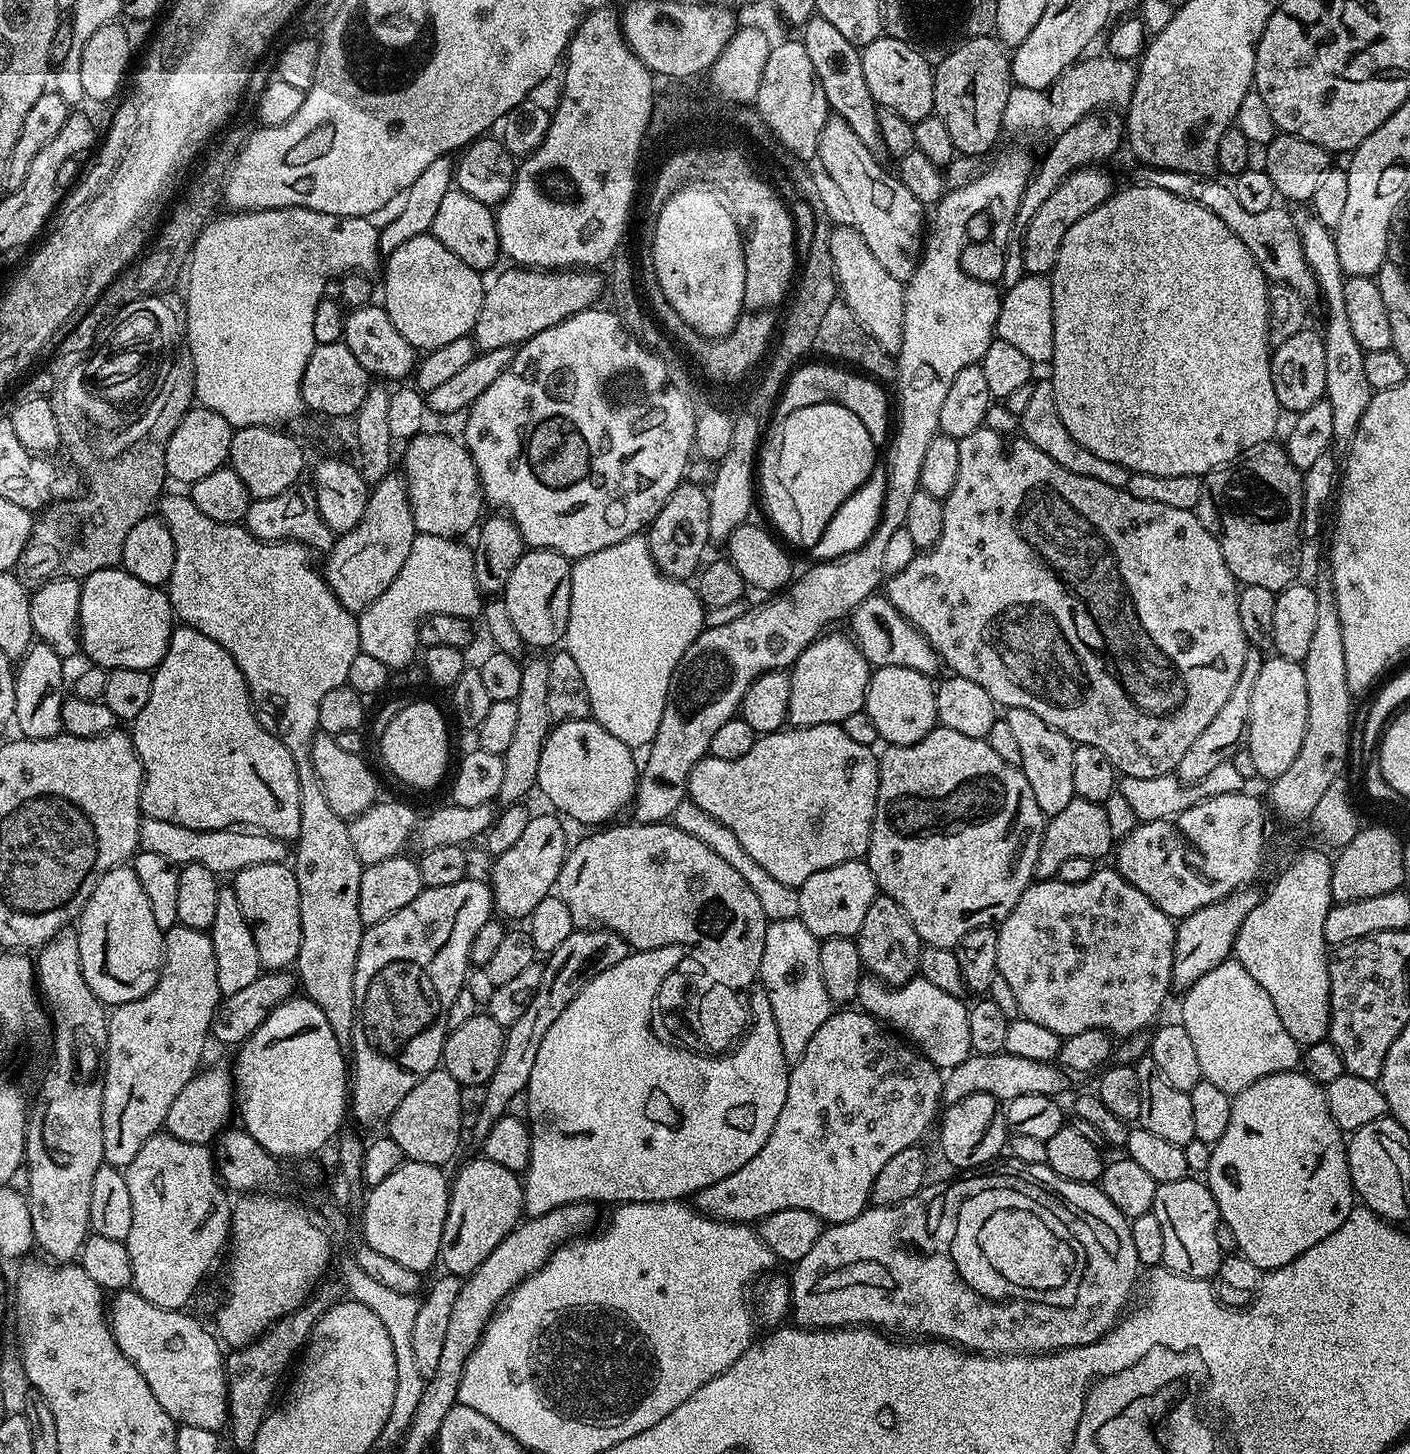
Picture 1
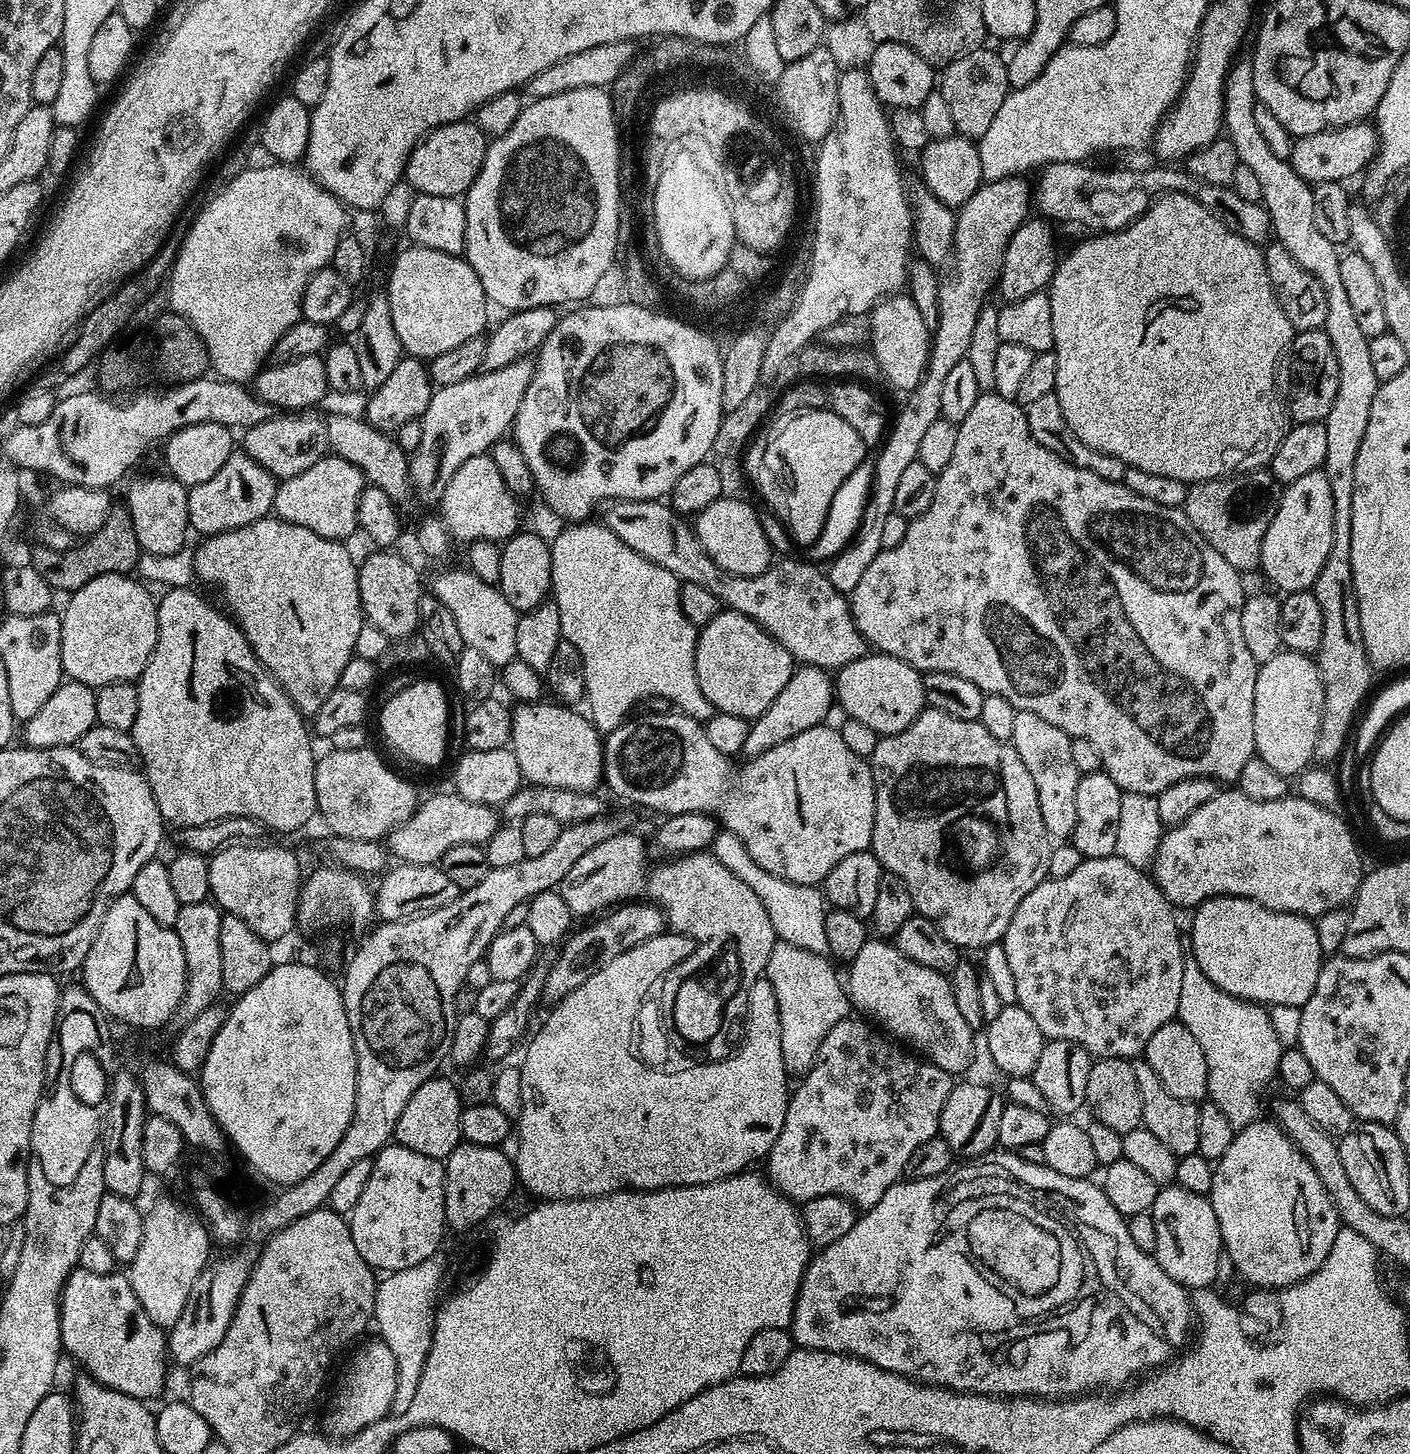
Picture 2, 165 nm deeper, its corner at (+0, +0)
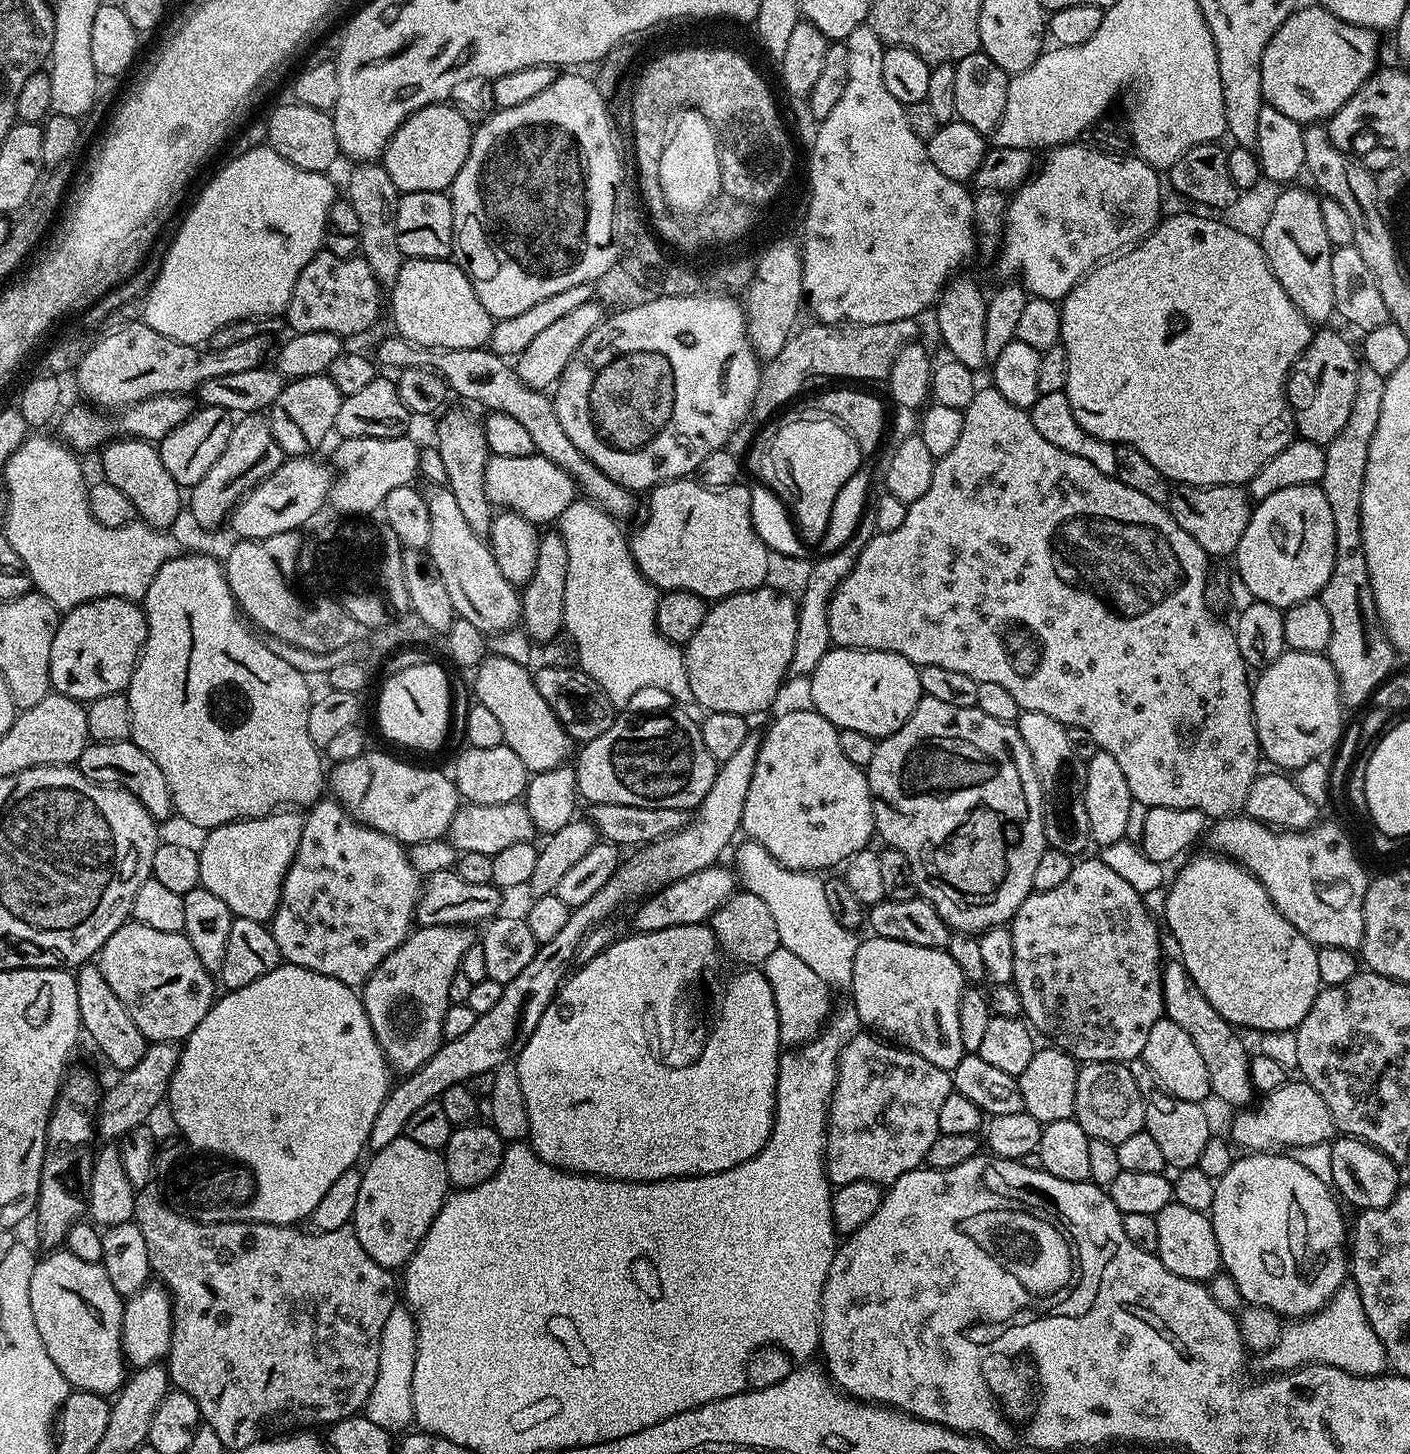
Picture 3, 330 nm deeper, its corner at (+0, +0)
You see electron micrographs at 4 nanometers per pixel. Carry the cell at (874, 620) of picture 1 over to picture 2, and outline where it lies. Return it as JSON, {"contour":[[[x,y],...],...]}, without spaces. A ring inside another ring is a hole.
{"contour":[[[613,500],[607,507],[602,517],[604,527],[609,528],[622,542],[626,542],[630,550],[670,570],[670,574],[674,574],[677,580],[685,584],[695,582],[698,586],[706,586],[706,590],[713,592],[725,609],[746,614],[746,618],[762,626],[764,631],[771,632],[775,640],[791,654],[793,661],[814,668],[839,670],[865,655],[863,652],[864,648],[866,649],[866,641],[856,628],[849,597],[843,592],[834,590],[834,586],[830,586],[827,575],[821,569],[819,572],[816,569],[819,567],[815,563],[803,564],[800,560],[780,558],[769,564],[762,574],[739,576],[722,570],[722,566],[712,561],[710,554],[706,554],[706,550],[701,546],[695,531],[689,525],[688,528],[684,525],[685,517],[667,503],[660,500]]]}

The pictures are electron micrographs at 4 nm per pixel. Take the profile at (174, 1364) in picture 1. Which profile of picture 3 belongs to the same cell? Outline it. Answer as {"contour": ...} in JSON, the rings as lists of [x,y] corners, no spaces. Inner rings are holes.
{"contour":[[[52,1250],[45,1260],[37,1263],[30,1278],[30,1307],[37,1323],[46,1354],[67,1378],[73,1389],[81,1392],[96,1392],[102,1397],[120,1391],[126,1379],[126,1357],[120,1342],[120,1331],[124,1321],[124,1300],[116,1293],[103,1263],[91,1264],[74,1258],[67,1250]]]}

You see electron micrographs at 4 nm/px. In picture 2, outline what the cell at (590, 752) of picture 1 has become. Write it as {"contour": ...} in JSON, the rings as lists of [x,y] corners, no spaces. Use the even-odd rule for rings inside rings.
{"contour":[[[520,702],[512,713],[510,747],[518,758],[521,777],[528,784],[558,786],[591,792],[604,779],[601,733],[583,711],[560,702]]]}

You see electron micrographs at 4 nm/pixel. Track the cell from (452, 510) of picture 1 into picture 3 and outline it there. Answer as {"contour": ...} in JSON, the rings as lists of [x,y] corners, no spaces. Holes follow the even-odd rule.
{"contour":[[[539,454],[522,458],[491,455],[486,462],[485,490],[491,505],[500,510],[517,512],[537,526],[551,525],[548,524],[551,520],[552,523],[559,521],[562,510],[566,510],[566,506],[570,506],[578,496],[570,474]]]}

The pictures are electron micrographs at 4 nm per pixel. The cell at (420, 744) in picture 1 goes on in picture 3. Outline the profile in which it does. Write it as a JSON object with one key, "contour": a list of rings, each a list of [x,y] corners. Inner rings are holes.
{"contour":[[[425,662],[389,675],[384,681],[380,701],[376,704],[381,730],[404,748],[432,752],[442,747],[448,736],[448,715],[452,712],[452,692],[448,689],[447,674],[438,665]]]}

